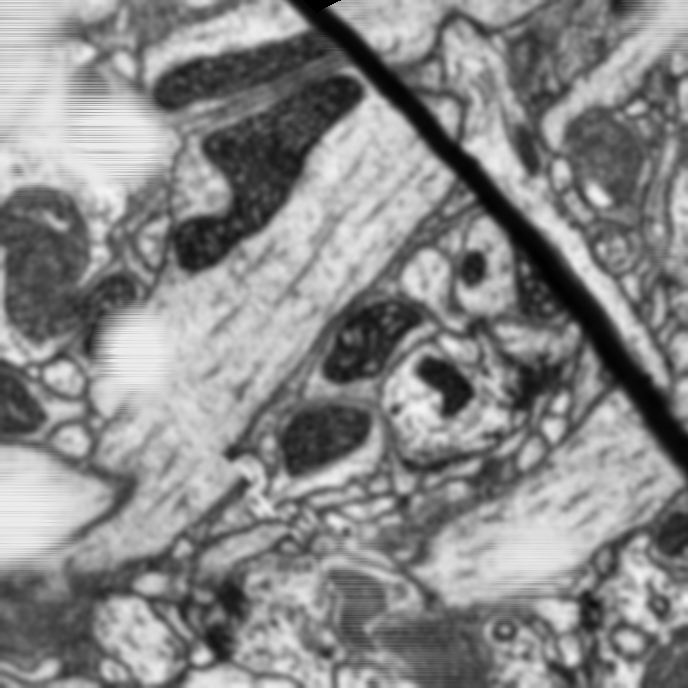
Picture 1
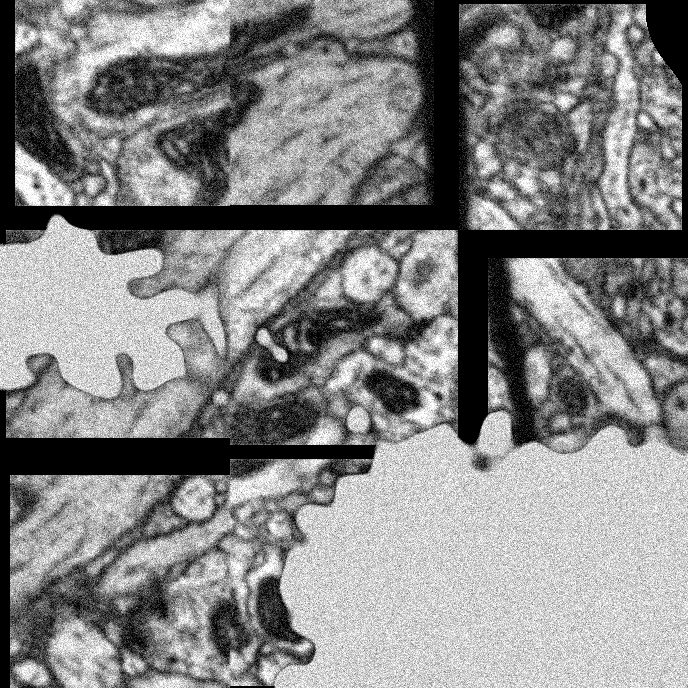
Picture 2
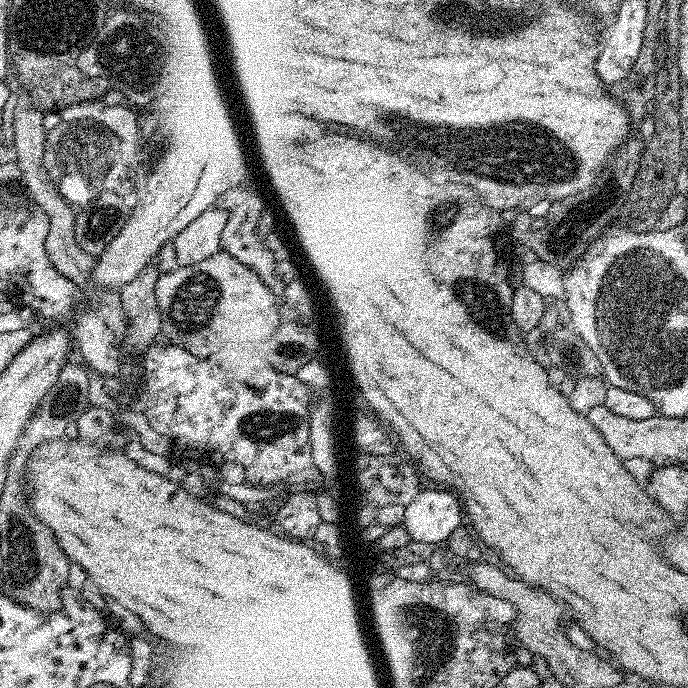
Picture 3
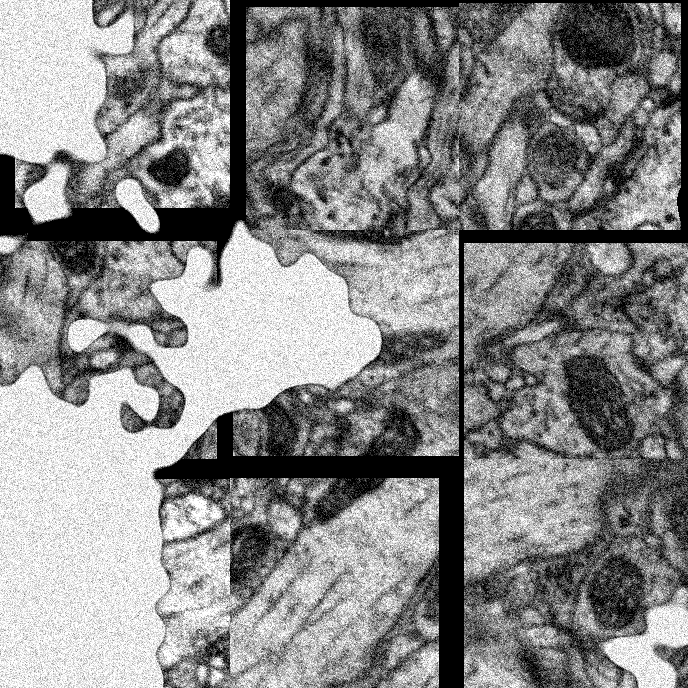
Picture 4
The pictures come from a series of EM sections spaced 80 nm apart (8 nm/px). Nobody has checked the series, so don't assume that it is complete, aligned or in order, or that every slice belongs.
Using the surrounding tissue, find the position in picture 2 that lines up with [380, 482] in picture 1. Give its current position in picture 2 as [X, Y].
[317, 495]

